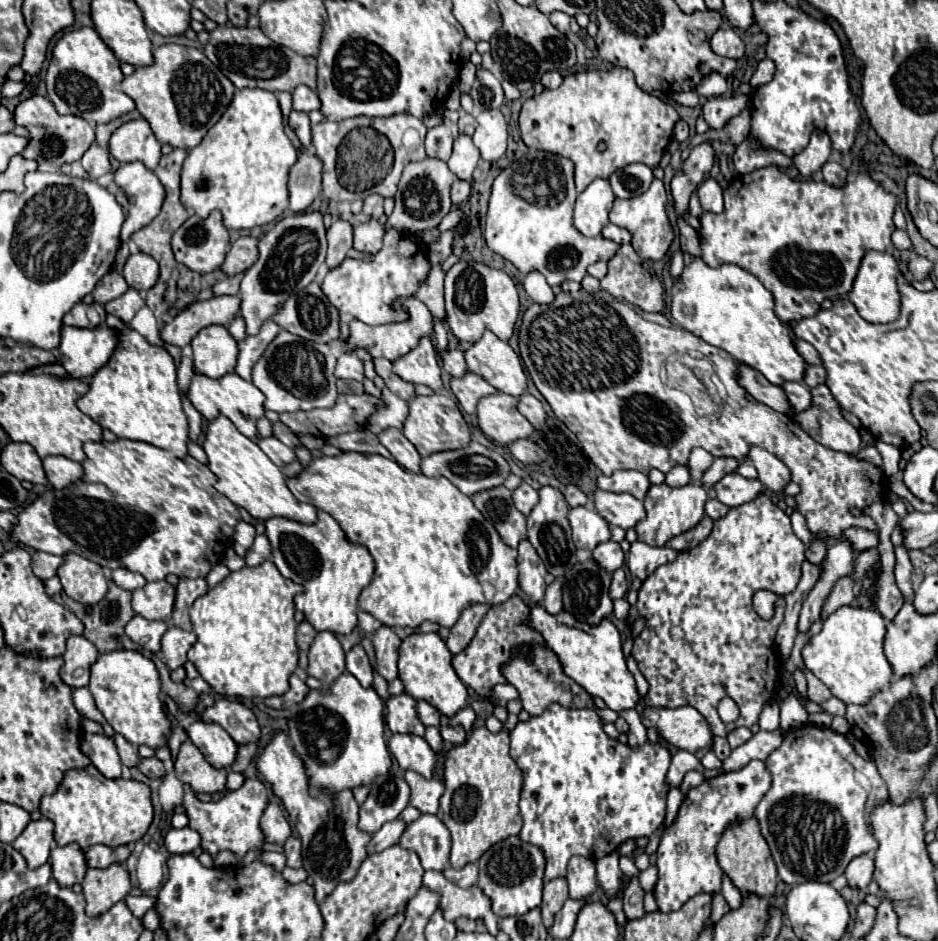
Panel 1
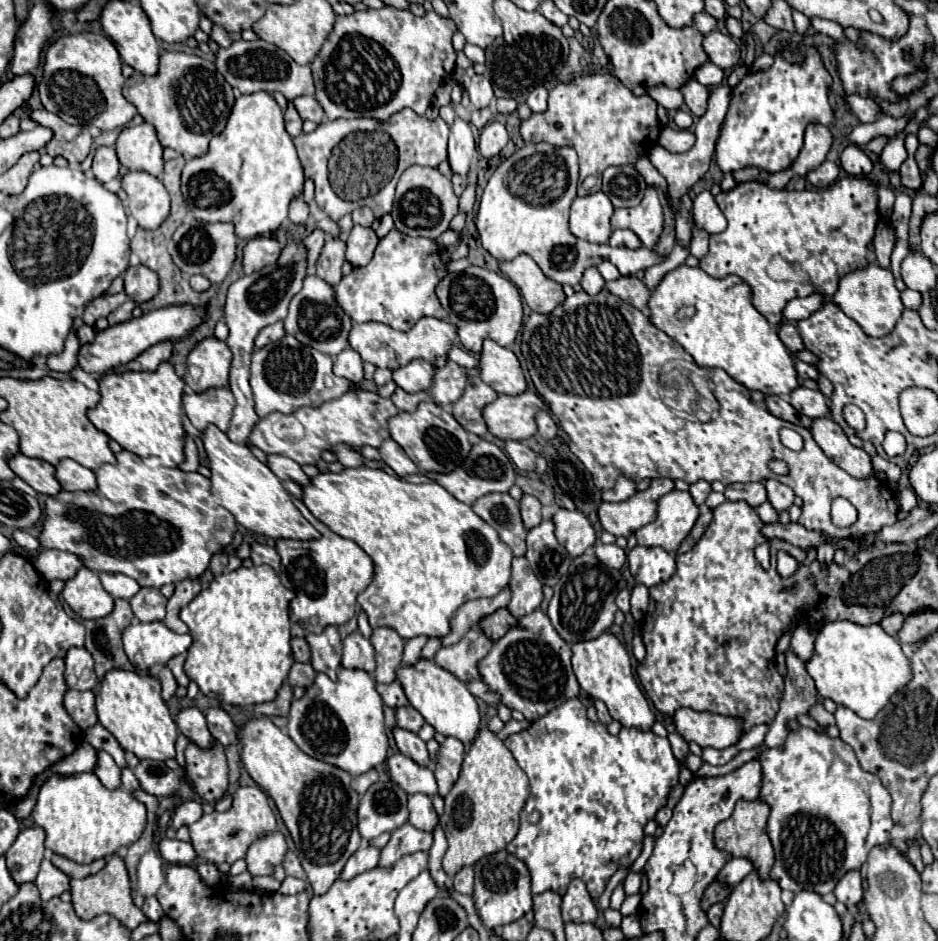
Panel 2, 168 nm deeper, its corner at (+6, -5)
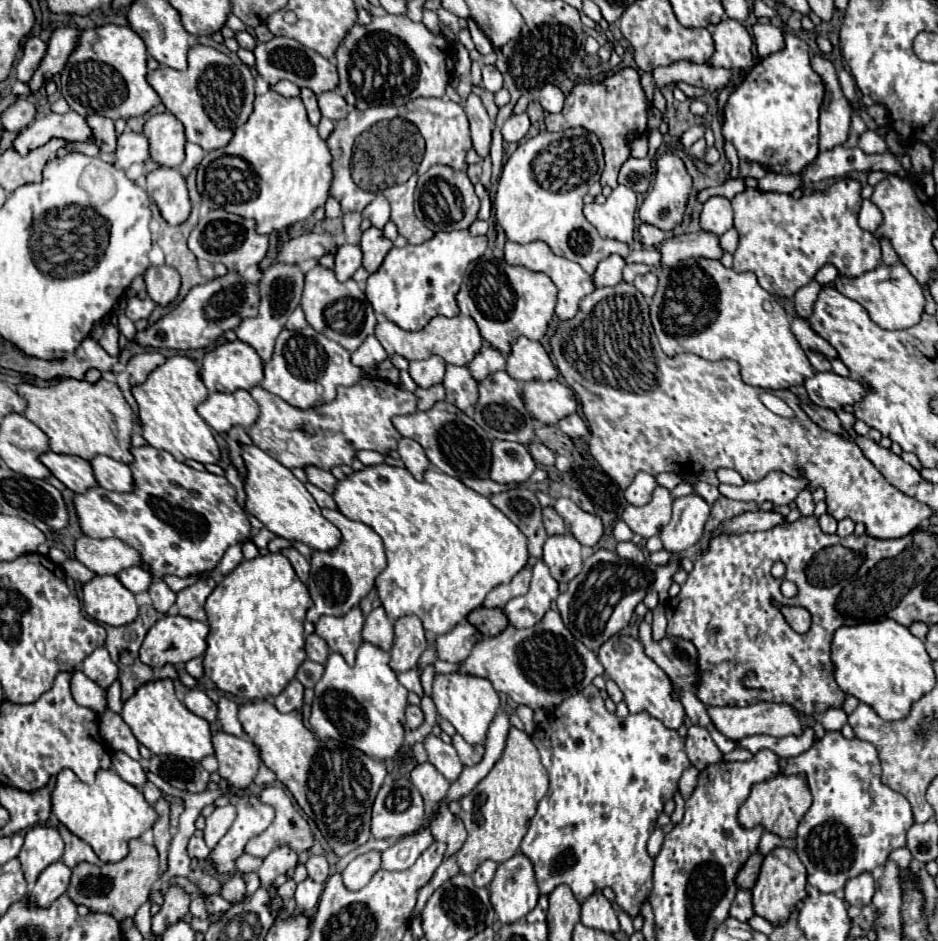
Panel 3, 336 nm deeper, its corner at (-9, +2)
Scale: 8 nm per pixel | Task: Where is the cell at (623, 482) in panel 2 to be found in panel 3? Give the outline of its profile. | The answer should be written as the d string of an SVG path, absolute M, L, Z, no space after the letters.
M639 472L635 476L635 480L633 480L633 484L625 490L625 500L629 504L633 504L633 506L643 506L643 504L647 504L651 500L651 494L653 494L653 490L657 486L659 484L657 484L655 476L651 476L647 472Z

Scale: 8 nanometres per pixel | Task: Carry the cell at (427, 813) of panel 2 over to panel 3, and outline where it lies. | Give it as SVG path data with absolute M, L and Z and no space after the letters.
M443 804L437 806L437 816L431 822L431 834L435 840L447 844L447 856L445 858L455 856L461 850L463 842L467 840L467 830L465 830L461 818L453 816L449 812L449 808L445 808Z

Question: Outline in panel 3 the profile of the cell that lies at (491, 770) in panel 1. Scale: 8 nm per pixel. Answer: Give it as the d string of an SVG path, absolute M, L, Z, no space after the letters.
M511 728L507 736L507 746L501 760L493 766L493 770L471 790L471 794L461 800L461 814L469 836L463 848L457 852L457 864L461 872L473 874L477 866L485 860L505 862L511 858L527 832L529 820L535 814L539 800L549 790L549 776L545 766L539 760L539 752L531 742L529 734Z

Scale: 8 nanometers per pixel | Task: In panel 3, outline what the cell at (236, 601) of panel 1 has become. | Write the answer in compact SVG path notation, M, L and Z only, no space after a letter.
M283 554L257 556L253 560L243 560L231 574L227 574L205 602L209 634L205 650L205 676L215 682L223 692L245 700L261 700L267 696L277 696L283 692L287 682L297 674L297 668L305 660L305 634L303 622L305 612L311 606L311 596L307 586L297 578L291 562Z

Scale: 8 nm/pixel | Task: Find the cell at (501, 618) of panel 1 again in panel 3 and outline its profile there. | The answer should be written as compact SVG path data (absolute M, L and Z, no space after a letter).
M461 622L451 632L435 638L435 654L439 660L459 664L469 656L473 644L481 638L483 636L475 630L475 626L471 626L469 622Z

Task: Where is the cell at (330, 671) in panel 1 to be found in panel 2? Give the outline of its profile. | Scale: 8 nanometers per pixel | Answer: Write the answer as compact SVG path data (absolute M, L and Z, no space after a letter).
M326 627L322 633L306 635L312 651L312 667L316 673L328 673L332 681L336 679L336 669L342 659L342 641L336 627Z

